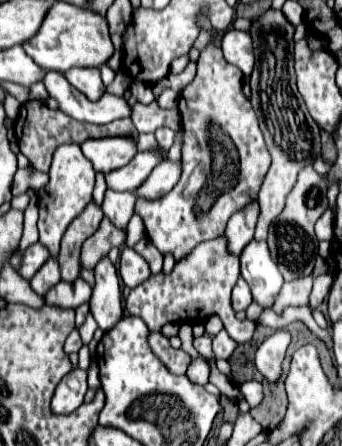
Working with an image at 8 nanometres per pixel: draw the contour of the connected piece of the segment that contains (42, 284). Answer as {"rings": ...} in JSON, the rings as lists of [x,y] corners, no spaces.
{"rings":[[[49,257],[43,267],[33,275],[33,279],[29,281],[33,291],[39,293],[39,295],[45,295],[53,285],[57,285],[61,281],[61,275],[59,275],[59,265],[57,265],[57,259]]]}

